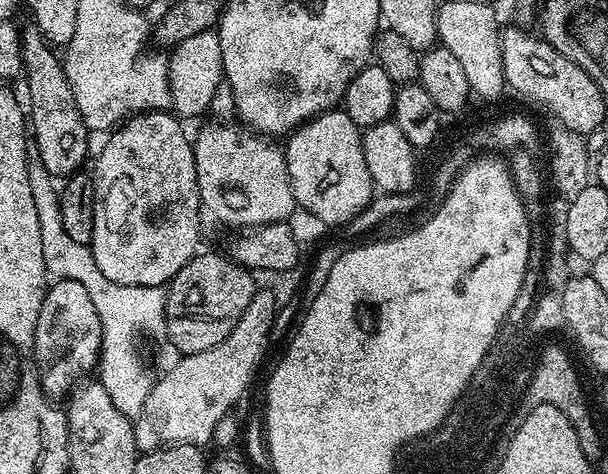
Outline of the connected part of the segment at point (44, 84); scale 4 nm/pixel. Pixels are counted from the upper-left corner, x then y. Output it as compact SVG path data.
M34 24L22 27L19 35L21 44L21 56L23 57L23 68L25 79L27 78L27 98L29 103L29 130L33 135L33 146L39 149L37 161L41 163L52 176L70 176L84 169L83 161L87 158L87 134L89 135L89 123L81 116L77 100L73 96L73 88L69 84L66 72L63 71L63 63L60 55L56 53L50 42L43 37Z

